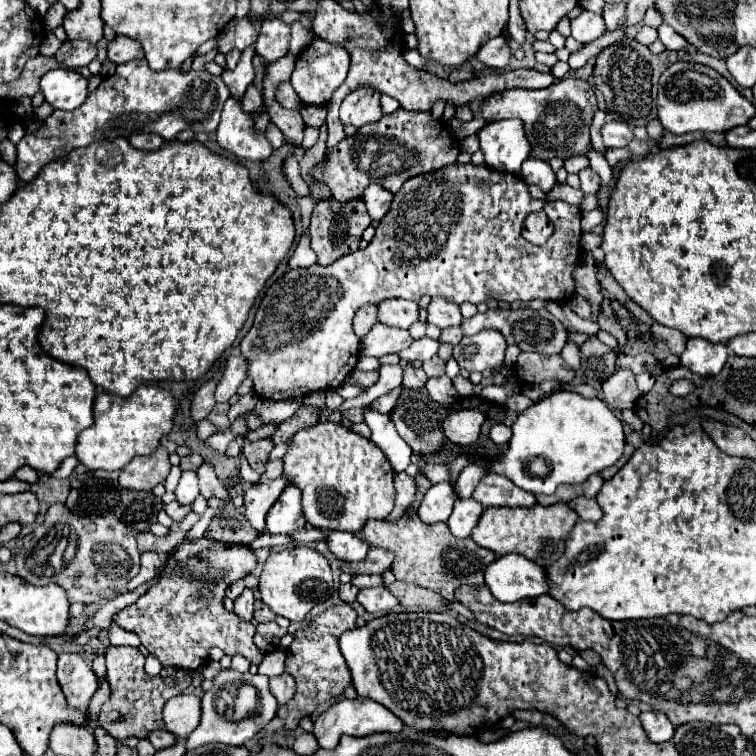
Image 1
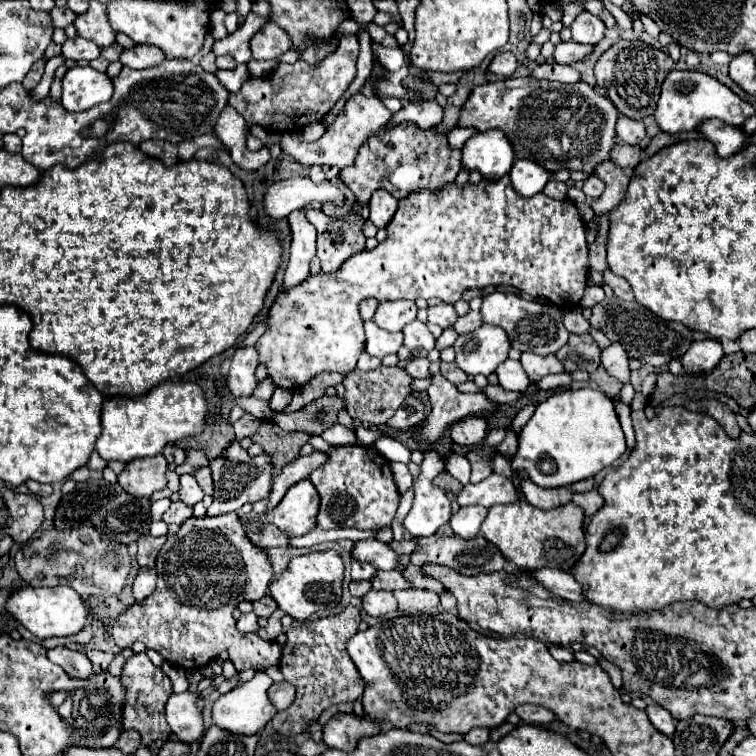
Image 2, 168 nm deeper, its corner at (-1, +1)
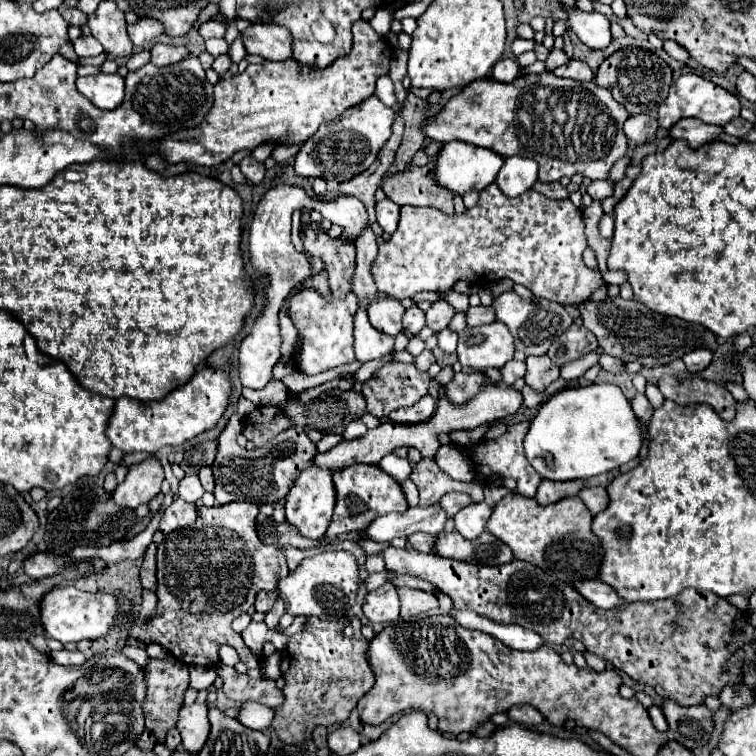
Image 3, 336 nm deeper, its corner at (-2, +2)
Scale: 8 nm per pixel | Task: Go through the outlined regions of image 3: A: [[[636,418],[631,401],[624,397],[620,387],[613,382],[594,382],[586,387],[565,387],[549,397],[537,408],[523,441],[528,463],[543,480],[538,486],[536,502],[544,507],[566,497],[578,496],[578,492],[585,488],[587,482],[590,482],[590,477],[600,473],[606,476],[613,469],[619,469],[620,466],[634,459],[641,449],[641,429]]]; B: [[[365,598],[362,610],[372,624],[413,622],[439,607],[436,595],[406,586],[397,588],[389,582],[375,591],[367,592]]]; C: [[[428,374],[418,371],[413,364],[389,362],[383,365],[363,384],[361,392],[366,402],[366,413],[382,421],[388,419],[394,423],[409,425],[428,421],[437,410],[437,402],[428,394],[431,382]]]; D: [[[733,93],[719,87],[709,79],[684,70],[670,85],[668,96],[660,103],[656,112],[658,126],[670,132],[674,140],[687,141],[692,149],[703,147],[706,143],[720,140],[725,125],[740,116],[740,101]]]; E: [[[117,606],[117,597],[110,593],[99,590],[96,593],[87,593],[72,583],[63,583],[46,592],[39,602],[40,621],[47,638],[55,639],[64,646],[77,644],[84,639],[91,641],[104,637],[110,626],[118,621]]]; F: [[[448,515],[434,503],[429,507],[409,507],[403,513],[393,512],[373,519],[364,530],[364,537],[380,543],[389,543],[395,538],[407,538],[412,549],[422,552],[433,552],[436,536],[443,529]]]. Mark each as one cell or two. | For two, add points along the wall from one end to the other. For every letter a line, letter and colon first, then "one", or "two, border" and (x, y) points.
A: two, border (542, 479), (571, 480), (581, 478), (587, 481)
B: two, border (397, 588), (398, 617), (400, 620)
C: two, border (427, 394), (424, 394), (409, 406), (401, 406), (395, 409), (388, 418)
D: two, border (722, 127), (701, 121), (696, 117), (684, 117), (670, 131)
E: one
F: two, border (435, 536), (419, 531), (413, 532), (406, 537)

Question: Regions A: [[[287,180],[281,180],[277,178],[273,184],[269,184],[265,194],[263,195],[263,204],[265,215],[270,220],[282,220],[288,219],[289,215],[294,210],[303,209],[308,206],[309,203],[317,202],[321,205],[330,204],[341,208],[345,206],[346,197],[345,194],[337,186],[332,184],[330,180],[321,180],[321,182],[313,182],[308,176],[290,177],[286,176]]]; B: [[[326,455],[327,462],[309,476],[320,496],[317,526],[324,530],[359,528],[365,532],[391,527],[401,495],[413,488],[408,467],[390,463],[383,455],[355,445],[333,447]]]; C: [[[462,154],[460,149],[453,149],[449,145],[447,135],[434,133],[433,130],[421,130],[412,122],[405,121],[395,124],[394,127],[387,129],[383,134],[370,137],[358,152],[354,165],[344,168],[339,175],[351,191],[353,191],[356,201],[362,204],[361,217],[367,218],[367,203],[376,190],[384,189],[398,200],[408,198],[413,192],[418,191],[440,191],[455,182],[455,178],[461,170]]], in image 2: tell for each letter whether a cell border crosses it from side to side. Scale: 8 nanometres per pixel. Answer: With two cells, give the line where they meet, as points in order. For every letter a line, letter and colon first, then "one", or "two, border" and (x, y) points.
A: one
B: two, border (390, 463), (393, 481), (401, 494)
C: one

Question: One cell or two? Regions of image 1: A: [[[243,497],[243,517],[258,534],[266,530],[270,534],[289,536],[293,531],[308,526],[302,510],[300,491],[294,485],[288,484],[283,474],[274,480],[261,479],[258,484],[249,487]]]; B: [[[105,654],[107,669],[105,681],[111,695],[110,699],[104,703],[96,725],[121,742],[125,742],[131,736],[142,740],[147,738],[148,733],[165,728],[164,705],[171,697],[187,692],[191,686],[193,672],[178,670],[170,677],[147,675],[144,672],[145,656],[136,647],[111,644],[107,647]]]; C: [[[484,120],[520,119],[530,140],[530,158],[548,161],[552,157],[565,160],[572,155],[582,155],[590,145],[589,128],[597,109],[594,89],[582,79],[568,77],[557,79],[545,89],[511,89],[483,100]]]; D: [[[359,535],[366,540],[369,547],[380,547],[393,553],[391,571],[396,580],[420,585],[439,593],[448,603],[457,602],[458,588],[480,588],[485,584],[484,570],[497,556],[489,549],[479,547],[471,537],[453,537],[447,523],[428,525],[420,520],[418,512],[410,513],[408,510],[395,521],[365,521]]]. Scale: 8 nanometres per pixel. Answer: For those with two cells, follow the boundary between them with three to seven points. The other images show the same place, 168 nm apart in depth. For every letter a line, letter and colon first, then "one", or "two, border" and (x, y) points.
A: two, border (288, 484), (269, 507), (264, 518), (265, 529)
B: one
C: one
D: one

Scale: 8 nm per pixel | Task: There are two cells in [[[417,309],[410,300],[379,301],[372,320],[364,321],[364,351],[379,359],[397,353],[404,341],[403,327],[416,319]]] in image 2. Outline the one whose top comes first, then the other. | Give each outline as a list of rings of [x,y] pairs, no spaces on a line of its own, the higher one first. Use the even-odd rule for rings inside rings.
[[[410,300],[379,301],[372,322],[387,332],[402,332],[406,324],[416,319],[417,309],[415,302]]]
[[[372,320],[364,321],[364,334],[366,337],[364,351],[379,359],[383,359],[385,355],[397,353],[404,341],[402,332],[387,332]]]

